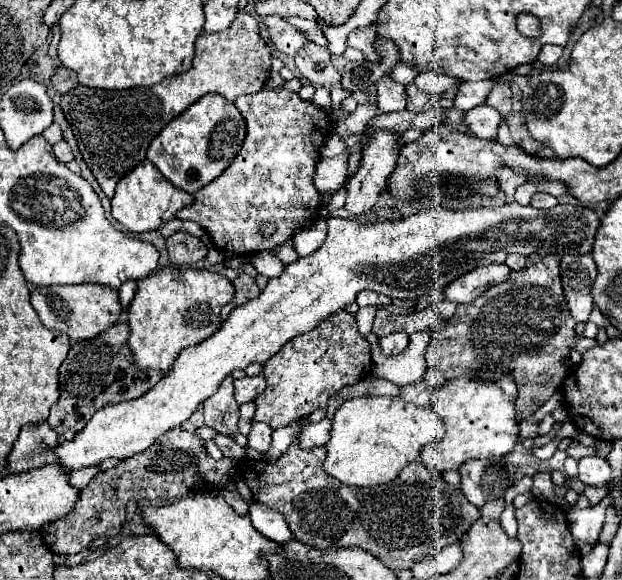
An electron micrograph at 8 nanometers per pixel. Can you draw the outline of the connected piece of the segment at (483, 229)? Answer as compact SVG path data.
M502 205L496 209L464 209L464 211L448 211L448 209L428 209L410 215L408 219L400 221L384 221L374 225L360 225L360 221L352 219L340 219L340 217L328 217L328 235L324 245L314 251L308 257L302 257L288 265L284 273L278 279L270 279L266 289L260 293L258 299L252 299L248 305L236 307L230 317L222 323L222 327L200 345L188 347L180 353L176 359L172 371L166 373L162 381L158 381L148 395L142 395L132 401L124 401L118 405L104 407L94 413L94 417L86 423L82 431L74 435L72 441L58 443L52 451L58 457L60 465L66 471L76 471L84 467L92 467L96 463L102 463L104 459L124 459L132 457L138 451L148 449L158 437L162 437L166 431L180 427L196 409L196 405L204 403L222 383L224 375L230 375L234 369L246 369L250 363L266 363L272 353L280 351L282 345L292 341L294 337L312 331L320 321L336 313L338 309L344 309L346 305L354 303L356 295L362 289L376 291L382 295L390 295L392 299L418 299L428 291L434 289L446 289L456 277L492 263L502 263L508 253L554 253L562 257L564 253L574 255L586 255L592 251L594 235L600 225L598 215L584 207L584 205L556 205L556 209L544 211L534 207L522 207L522 205Z

